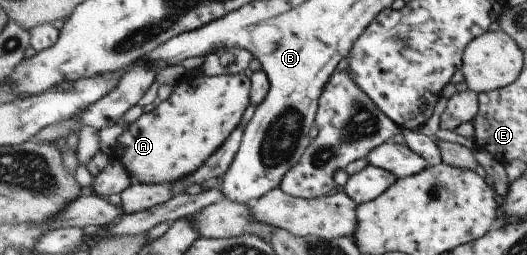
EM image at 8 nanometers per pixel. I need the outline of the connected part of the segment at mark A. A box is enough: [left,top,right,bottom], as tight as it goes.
[111,72,253,185]

